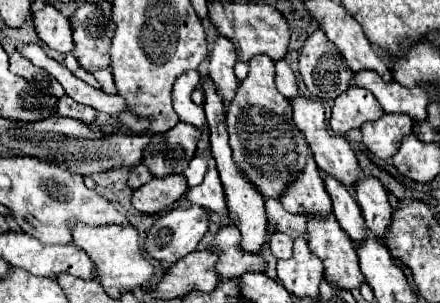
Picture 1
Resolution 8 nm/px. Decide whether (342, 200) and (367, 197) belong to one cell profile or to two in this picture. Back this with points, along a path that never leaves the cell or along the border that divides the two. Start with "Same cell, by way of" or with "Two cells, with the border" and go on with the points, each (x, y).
Two cells, with the border (352, 190), (363, 211), (370, 235)

